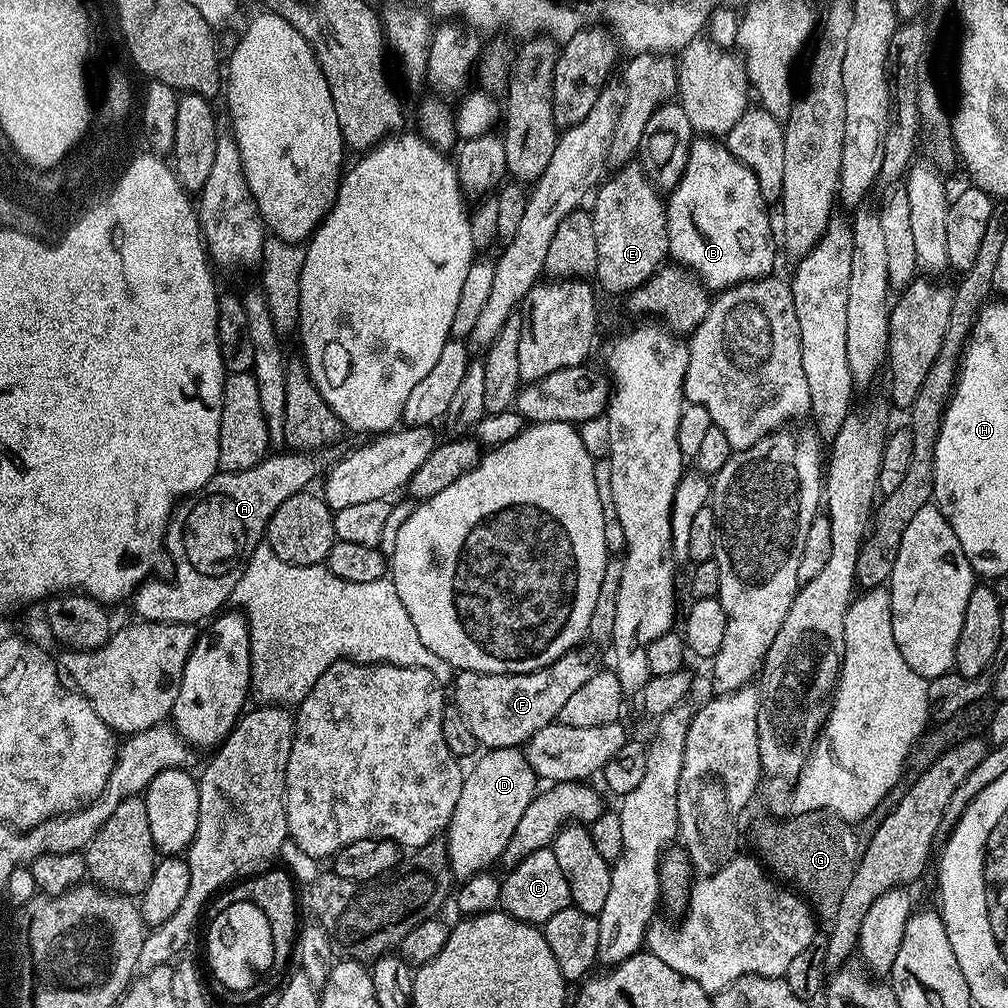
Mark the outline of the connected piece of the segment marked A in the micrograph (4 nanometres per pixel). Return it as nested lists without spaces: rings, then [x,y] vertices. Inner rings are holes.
[[[280,450],[275,454],[269,454],[263,460],[258,462],[258,466],[250,466],[250,470],[242,470],[241,472],[221,472],[217,471],[216,475],[211,476],[202,487],[194,493],[191,498],[184,498],[175,505],[171,520],[168,521],[168,529],[164,531],[164,547],[166,549],[166,556],[172,559],[172,572],[176,577],[167,584],[164,580],[156,580],[157,578],[149,578],[136,589],[134,595],[131,597],[130,605],[137,612],[141,621],[149,620],[150,622],[178,622],[179,624],[191,624],[193,626],[199,625],[199,620],[207,621],[209,618],[215,617],[217,612],[224,606],[222,605],[228,598],[233,595],[236,588],[236,583],[240,581],[242,574],[248,560],[252,557],[252,551],[256,549],[257,545],[262,542],[268,530],[268,523],[274,514],[274,510],[278,510],[278,506],[282,506],[282,502],[286,502],[286,498],[290,498],[294,494],[305,491],[309,487],[308,483],[315,478],[320,472],[320,464],[315,460],[315,455],[309,454],[304,450]]]

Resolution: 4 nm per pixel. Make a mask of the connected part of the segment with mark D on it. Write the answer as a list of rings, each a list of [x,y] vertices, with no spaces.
[[[493,748],[485,751],[475,761],[472,772],[464,777],[462,794],[458,794],[458,806],[454,806],[452,821],[446,829],[446,847],[448,849],[448,866],[453,877],[467,878],[476,872],[491,869],[492,859],[503,857],[505,846],[516,834],[518,822],[522,822],[522,814],[538,793],[538,777],[535,770],[528,765],[528,757],[520,748]]]

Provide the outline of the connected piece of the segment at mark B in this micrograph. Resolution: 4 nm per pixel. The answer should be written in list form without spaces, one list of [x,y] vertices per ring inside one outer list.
[[[693,139],[692,153],[688,159],[688,165],[678,182],[678,186],[671,189],[670,195],[666,200],[666,207],[668,210],[668,250],[671,259],[695,274],[704,284],[705,288],[709,290],[723,290],[732,288],[736,284],[745,284],[747,280],[761,280],[764,276],[773,275],[775,268],[772,267],[776,264],[776,248],[772,245],[772,224],[768,221],[769,209],[766,207],[762,194],[758,190],[758,178],[754,178],[751,170],[738,158],[734,158],[734,154],[730,154],[727,147],[719,139]]]

